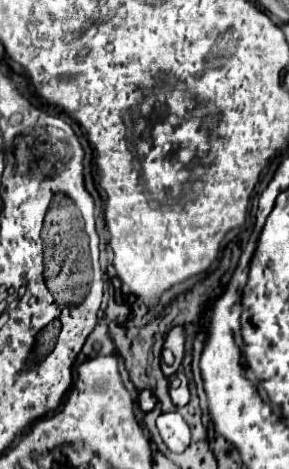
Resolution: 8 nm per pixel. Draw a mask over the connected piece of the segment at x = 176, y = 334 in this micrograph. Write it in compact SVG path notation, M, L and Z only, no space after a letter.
M173 327L173 329L167 333L163 347L173 353L175 363L179 365L181 359L183 359L183 349L185 349L185 333L183 333L183 327Z

